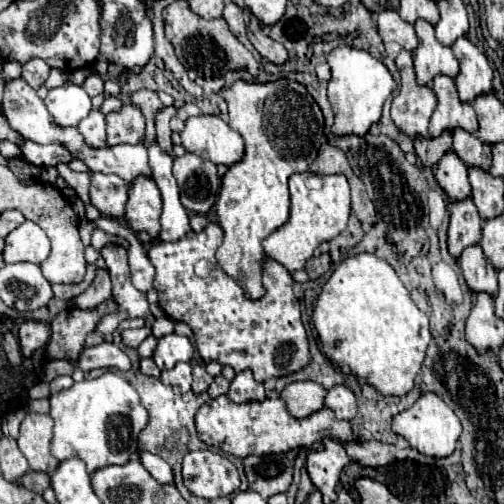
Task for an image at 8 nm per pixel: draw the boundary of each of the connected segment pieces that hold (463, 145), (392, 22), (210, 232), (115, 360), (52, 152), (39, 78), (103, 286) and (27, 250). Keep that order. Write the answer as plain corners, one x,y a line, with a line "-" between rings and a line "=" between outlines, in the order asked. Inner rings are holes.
454,129
452,135
454,135
452,151
464,161
466,167
480,167
482,171
490,169
492,163
490,145
484,145
474,133
468,133
464,129
=
382,11
378,13
378,33
382,41
394,41
400,43
406,51
416,51
418,39
414,33
414,27
400,19
398,11
=
208,223
200,233
190,231
186,237
174,243
152,243
148,251
148,259
156,269
154,277
154,291
158,293
158,303
164,309
164,313
174,321
184,321
194,331
194,341
200,357
204,363
218,361
220,365
230,365
236,373
250,369
254,373
256,381
266,381
270,377
286,377
300,369
304,369
308,363
312,363
312,355
308,349
308,335
300,321
300,303
294,297
294,279
288,273
288,269
282,263
266,257
262,283
264,283
264,297
260,299
248,299
244,291
240,291
240,285
230,279
220,265
216,263
216,249
222,241
222,229
216,223
=
104,341
96,347
86,347
80,353
80,359
76,361
76,367
80,367
82,371
92,371
92,369
98,369
98,367
128,371
130,369
130,359
114,343
=
26,141
22,145
22,157
36,167
56,167
60,161
70,163
74,159
62,145
38,145
32,141
=
32,59
32,61
28,61
28,63
22,65
22,79
32,89
38,89
46,81
48,73
50,73
50,67
42,59
=
98,269
96,271
96,277
94,281
90,283
90,287
78,295
74,299
74,303
80,307
80,309
94,309
96,305
100,305
102,301
110,299
112,297
112,289
110,289
110,277
108,277
108,271
106,269
=
24,221
20,227
16,227
16,231
10,231
4,241
4,263
28,261
40,265
50,255
50,241
46,233
32,221

